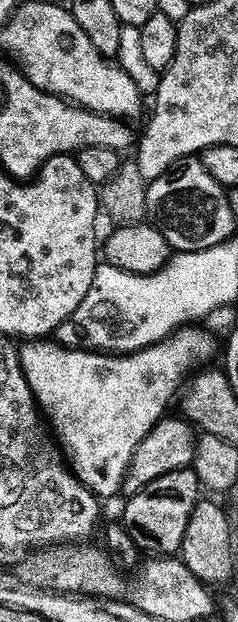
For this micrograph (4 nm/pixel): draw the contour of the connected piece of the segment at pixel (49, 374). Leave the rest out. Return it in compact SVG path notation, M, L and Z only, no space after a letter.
M203 326L176 328L171 335L148 348L122 354L64 348L62 344L47 338L24 343L19 348L19 361L29 382L29 390L35 395L36 405L45 413L49 424L51 419L50 427L53 432L55 427L58 447L71 471L95 496L106 498L120 495L127 467L133 458L133 450L137 450L141 438L145 438L152 426L163 419L170 409L167 407L170 406L171 399L180 395L188 377L210 361L207 359L215 352L215 340L205 329L199 327Z

